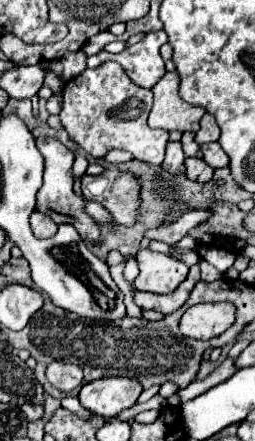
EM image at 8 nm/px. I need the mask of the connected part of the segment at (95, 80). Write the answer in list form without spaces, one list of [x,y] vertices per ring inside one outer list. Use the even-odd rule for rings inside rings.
[[[104,62],[94,70],[84,70],[64,86],[64,102],[60,110],[60,122],[64,130],[84,148],[92,158],[104,158],[110,150],[126,150],[136,160],[160,164],[164,160],[164,148],[168,144],[166,130],[146,132],[148,114],[152,108],[152,90],[136,86],[118,62]]]

